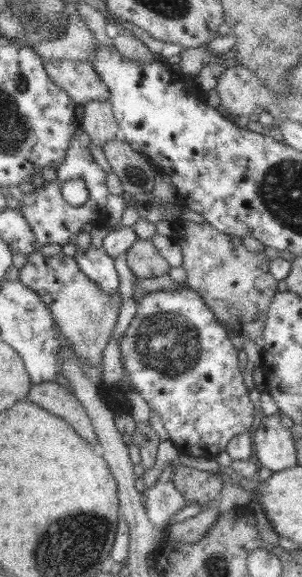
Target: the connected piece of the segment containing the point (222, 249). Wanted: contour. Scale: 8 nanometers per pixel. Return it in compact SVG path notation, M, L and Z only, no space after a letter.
M177 220L173 223L174 238L182 251L186 286L194 289L216 315L234 333L254 341L261 338L266 313L272 297L278 292L278 281L271 275L270 260L264 252L249 251L240 237L223 233L207 222Z

